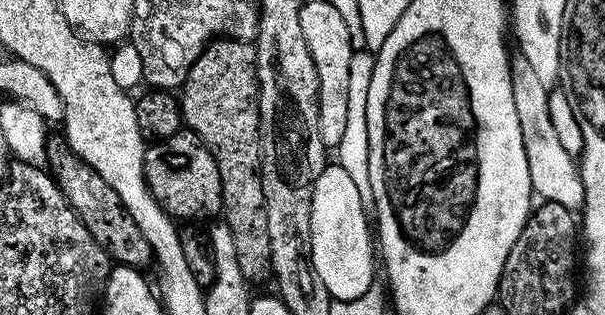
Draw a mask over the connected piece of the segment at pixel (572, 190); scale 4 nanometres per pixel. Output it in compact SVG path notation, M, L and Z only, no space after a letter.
M522 56L511 59L511 83L517 120L521 120L521 140L525 144L525 156L529 160L532 191L544 202L565 204L565 208L578 211L583 205L583 185L576 159L565 152L561 139L553 128L553 120L549 120L549 88L541 84L533 67L529 65L529 60Z

